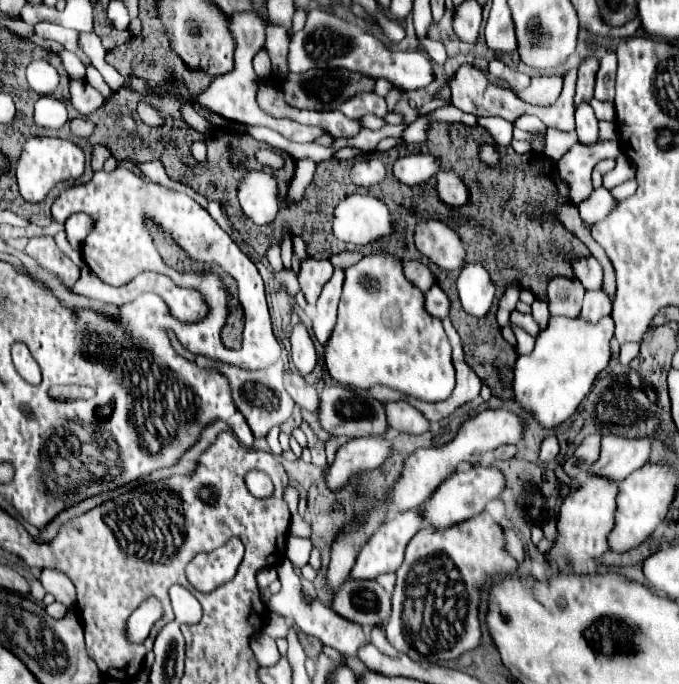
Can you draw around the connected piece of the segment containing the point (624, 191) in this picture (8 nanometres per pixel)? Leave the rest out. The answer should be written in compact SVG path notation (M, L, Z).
M629 180L629 182L623 182L623 184L615 186L615 188L611 190L611 194L613 194L615 198L619 198L619 200L625 200L625 198L629 198L635 190L637 190L637 182L635 182L635 180Z

